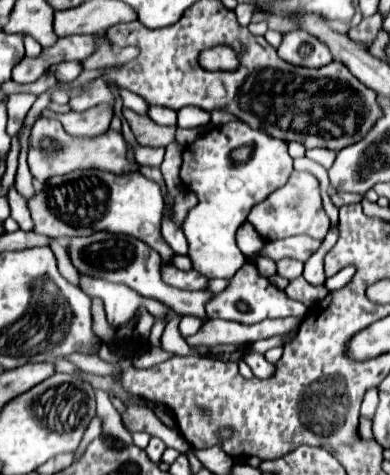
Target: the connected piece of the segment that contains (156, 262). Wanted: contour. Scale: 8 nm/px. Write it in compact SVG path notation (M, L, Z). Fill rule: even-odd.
M96 232L92 236L70 238L66 248L68 248L70 260L72 260L74 268L78 270L78 274L102 278L102 280L108 280L108 282L126 284L128 288L136 290L140 296L154 298L154 300L162 302L164 306L168 306L178 316L196 316L198 320L206 322L204 302L208 302L208 298L212 298L214 294L208 292L208 290L200 290L200 292L176 290L174 286L168 286L166 282L162 282L162 274L160 274L162 258L146 242L142 242L138 238L132 238L132 236L126 236L126 234Z

